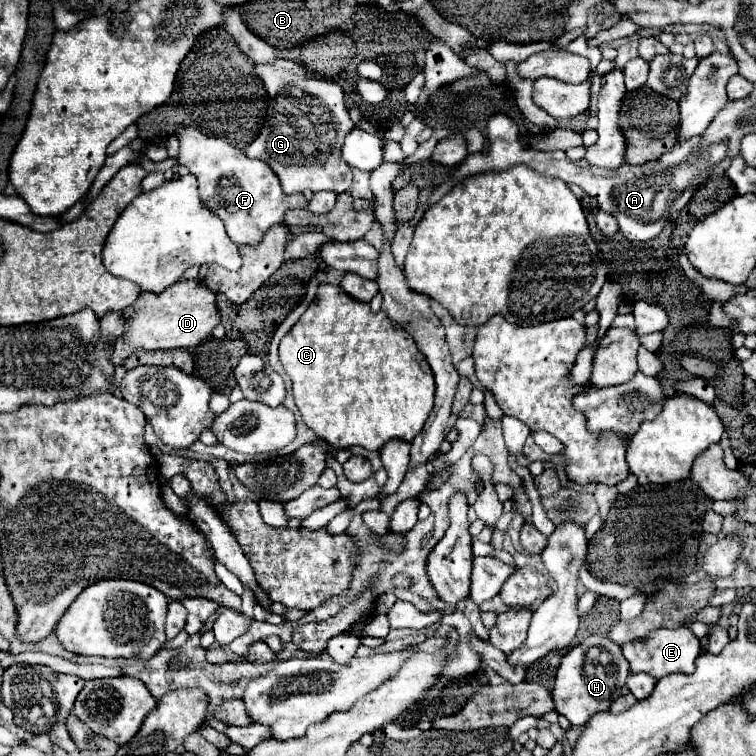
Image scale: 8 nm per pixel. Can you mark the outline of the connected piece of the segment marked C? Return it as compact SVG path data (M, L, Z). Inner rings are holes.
M321 283L313 303L281 339L279 359L293 381L295 405L309 429L335 449L361 445L379 451L387 441L401 439L411 443L423 429L433 409L435 381L423 353L419 353L411 335L395 325L383 311L371 313L369 305L351 301L337 285Z

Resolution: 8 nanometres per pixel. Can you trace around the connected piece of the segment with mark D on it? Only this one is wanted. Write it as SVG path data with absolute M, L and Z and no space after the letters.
M185 279L177 281L171 289L165 289L163 293L143 291L139 295L139 299L135 301L135 305L127 307L127 315L129 315L127 329L125 329L123 337L119 339L119 345L125 343L125 355L135 349L189 349L189 347L199 345L219 325L215 293L209 291L205 285L201 285L199 281L185 281Z

